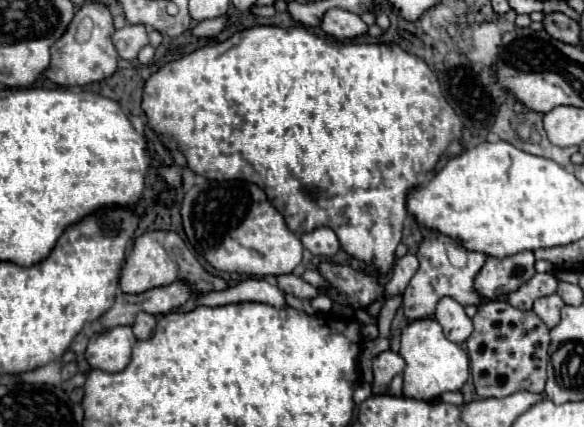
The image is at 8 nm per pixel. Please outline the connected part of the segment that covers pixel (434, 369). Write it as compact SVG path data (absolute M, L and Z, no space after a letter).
M436 319L412 321L400 337L400 355L406 361L404 395L414 399L436 399L446 391L460 391L470 377L470 361L464 349L448 341Z

